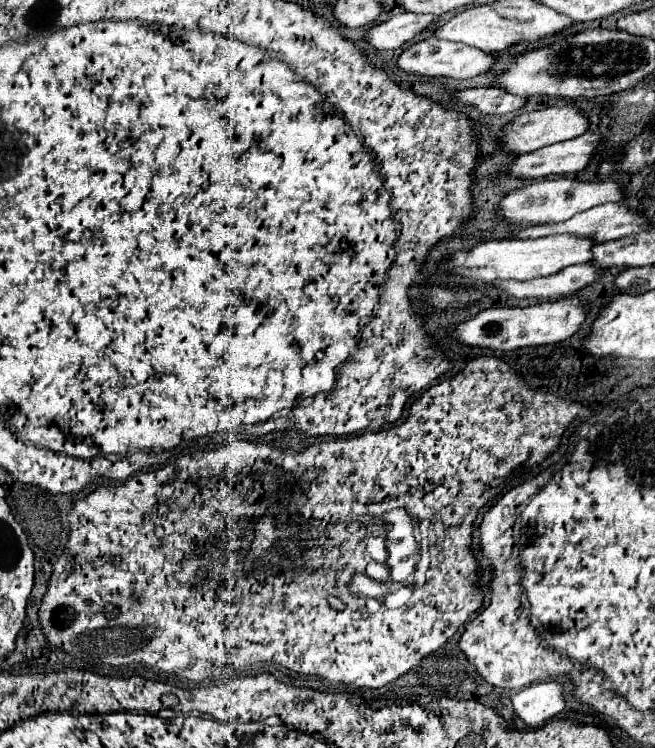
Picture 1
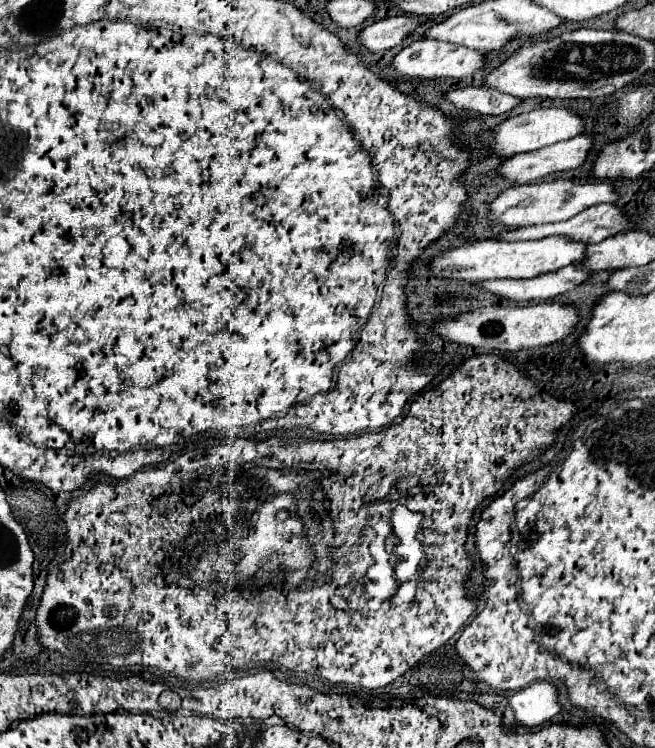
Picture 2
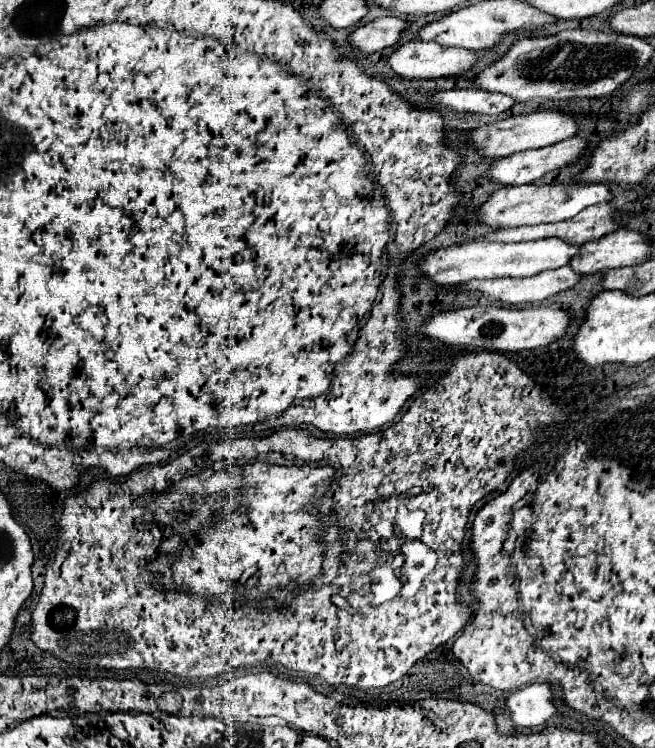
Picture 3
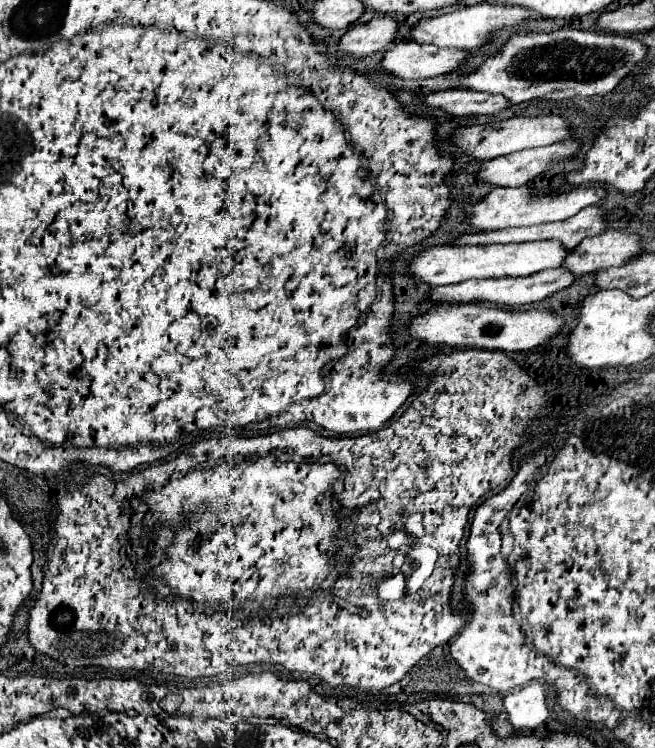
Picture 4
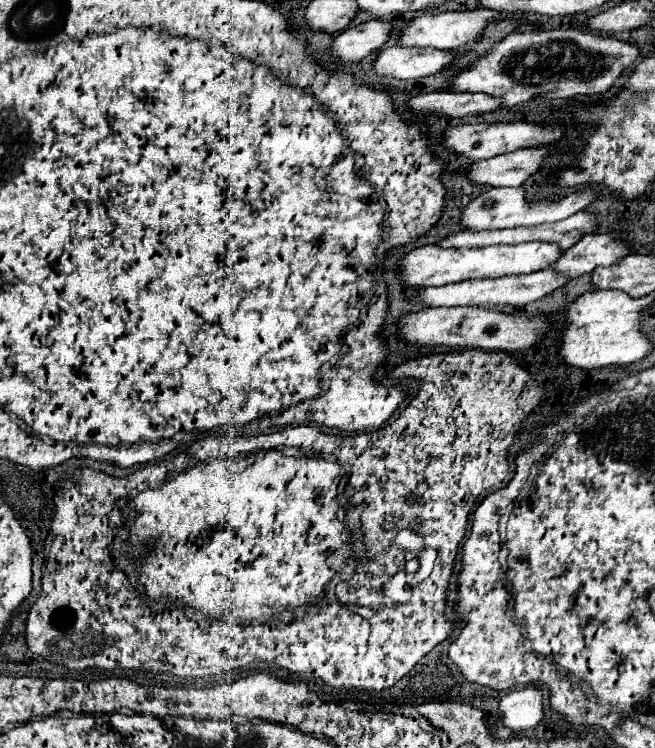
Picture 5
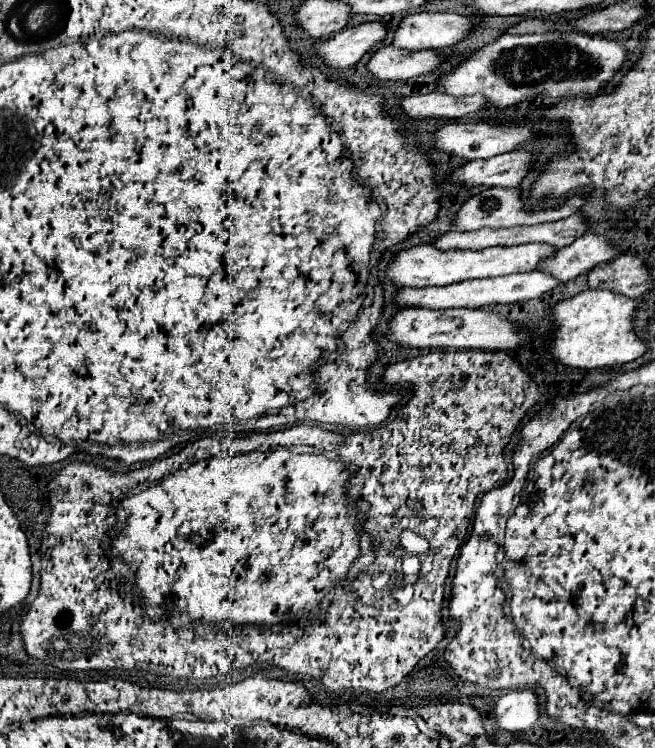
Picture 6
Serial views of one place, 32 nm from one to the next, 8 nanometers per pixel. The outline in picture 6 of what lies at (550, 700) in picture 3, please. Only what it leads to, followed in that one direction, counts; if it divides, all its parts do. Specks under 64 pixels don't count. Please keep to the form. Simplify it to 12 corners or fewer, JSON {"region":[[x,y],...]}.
{"region":[[510,690],[496,700],[498,728],[522,732],[540,718],[534,690]]}

